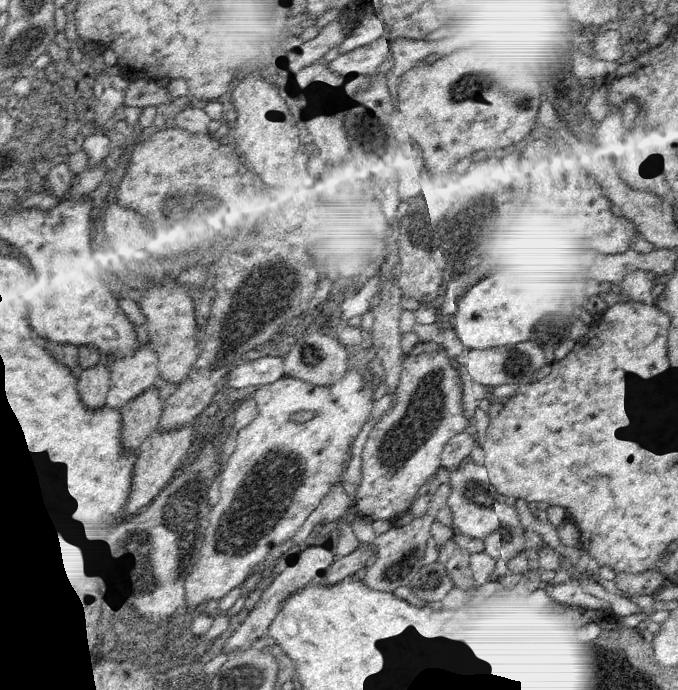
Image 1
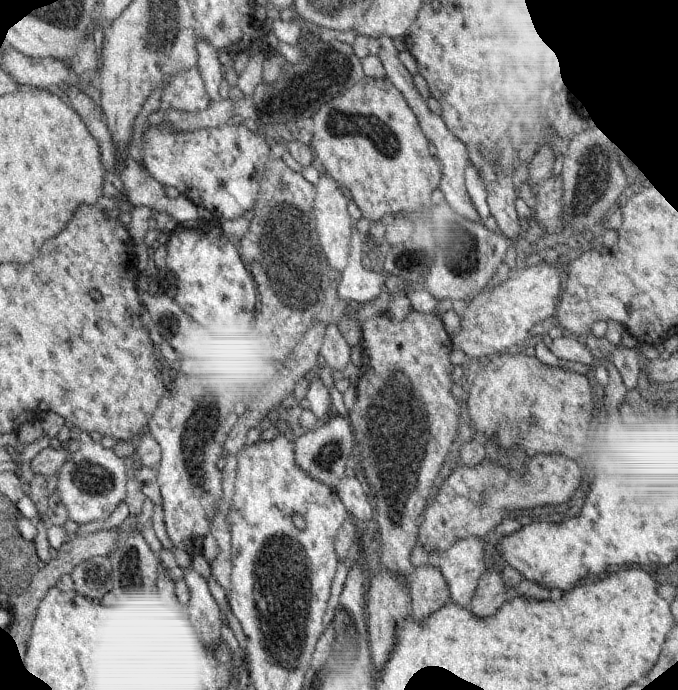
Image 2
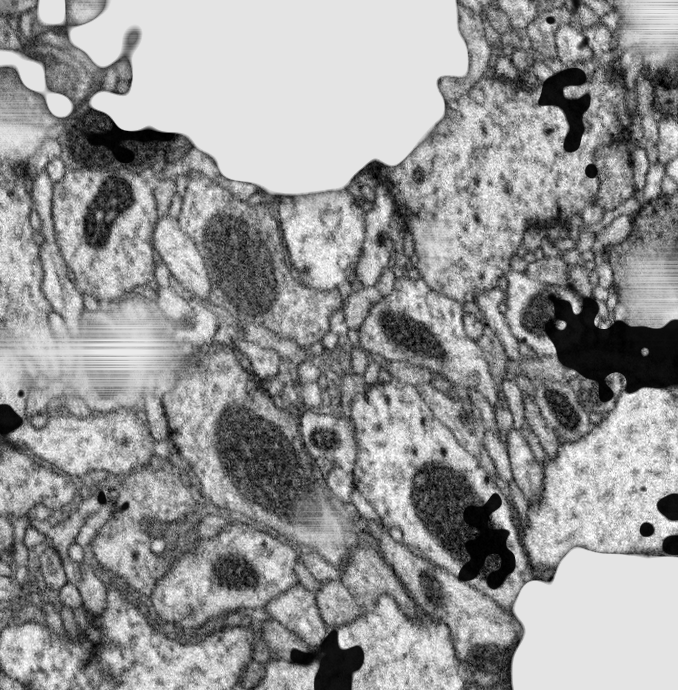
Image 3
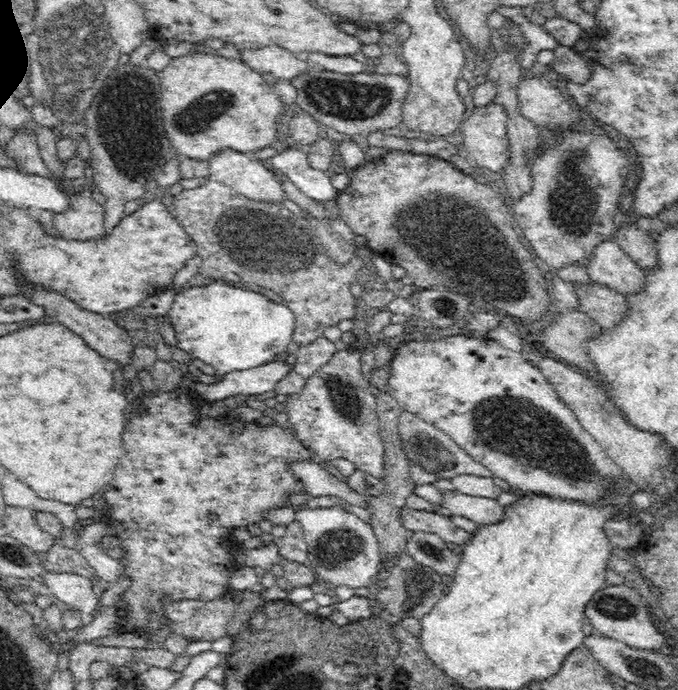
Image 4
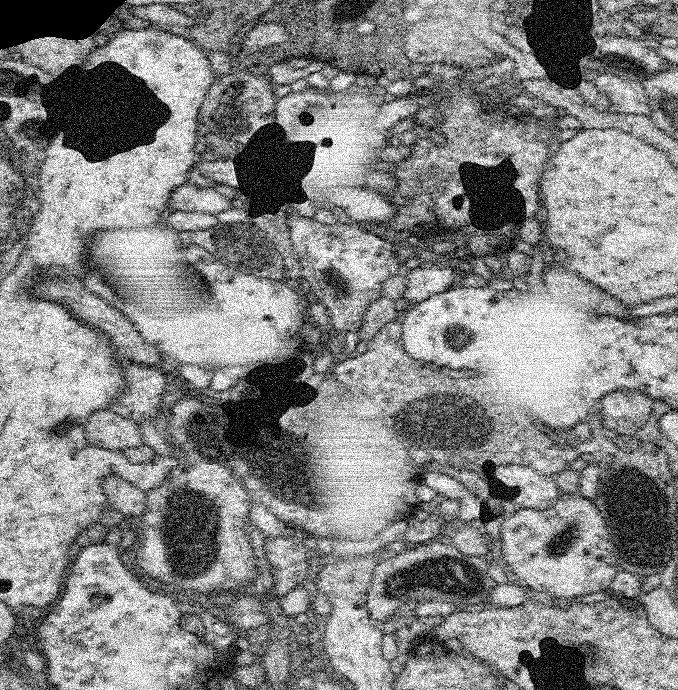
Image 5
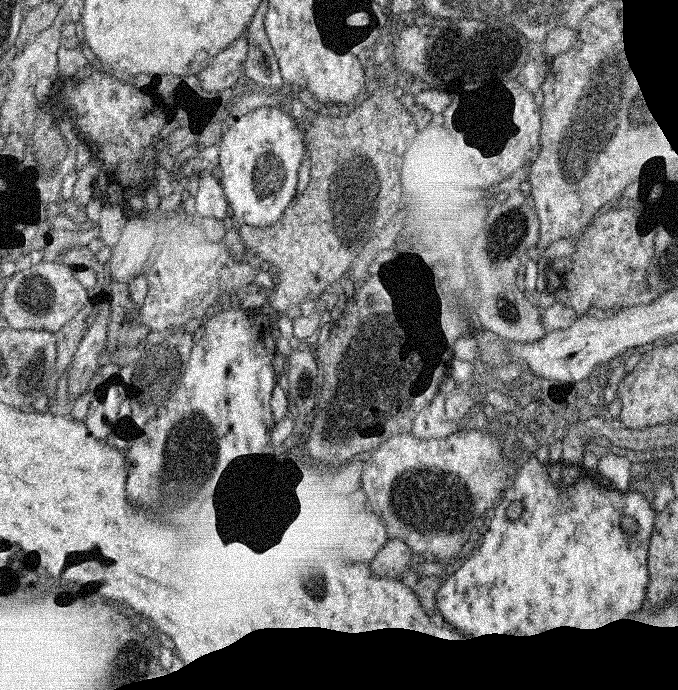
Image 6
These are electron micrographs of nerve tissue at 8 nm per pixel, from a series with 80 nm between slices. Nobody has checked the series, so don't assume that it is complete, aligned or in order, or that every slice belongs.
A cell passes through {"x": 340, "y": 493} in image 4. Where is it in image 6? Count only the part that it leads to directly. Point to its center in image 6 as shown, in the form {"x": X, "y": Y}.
{"x": 138, "y": 237}

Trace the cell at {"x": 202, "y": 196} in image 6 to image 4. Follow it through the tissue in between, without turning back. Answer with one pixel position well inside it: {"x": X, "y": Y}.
{"x": 265, "y": 379}

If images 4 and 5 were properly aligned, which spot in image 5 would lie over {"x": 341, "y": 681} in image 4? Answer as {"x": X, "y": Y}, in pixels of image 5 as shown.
{"x": 291, "y": 5}

